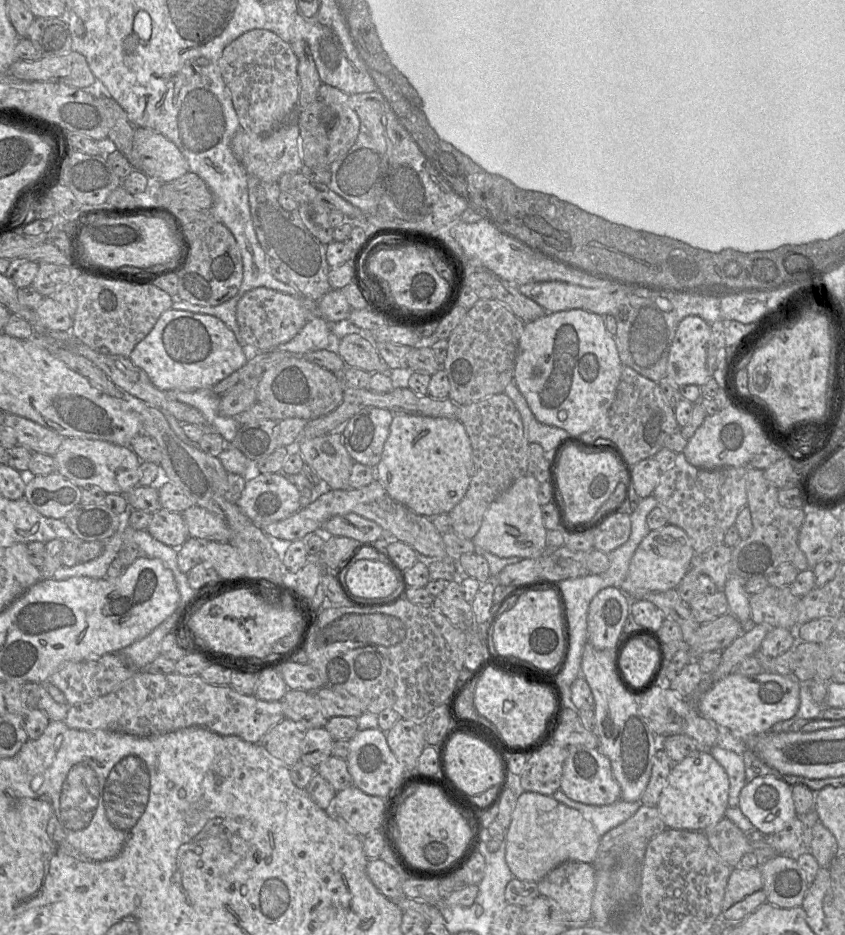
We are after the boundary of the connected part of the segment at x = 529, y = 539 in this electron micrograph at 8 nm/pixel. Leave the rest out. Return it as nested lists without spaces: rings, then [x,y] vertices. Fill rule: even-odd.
[[[526,474],[499,495],[485,511],[478,532],[471,539],[475,548],[505,558],[537,558],[545,554],[547,529],[538,502],[539,484],[532,474]]]

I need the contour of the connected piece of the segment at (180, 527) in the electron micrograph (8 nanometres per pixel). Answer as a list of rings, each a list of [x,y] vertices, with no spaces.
[[[161,508],[152,513],[146,531],[158,541],[178,549],[190,537],[181,513]]]

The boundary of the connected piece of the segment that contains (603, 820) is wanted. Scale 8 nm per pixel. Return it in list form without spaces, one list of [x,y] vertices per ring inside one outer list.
[[[561,789],[555,791],[552,797],[560,803],[578,810],[591,821],[600,837],[632,817],[642,805],[640,799],[638,801],[619,799],[608,805],[587,805],[569,799]]]

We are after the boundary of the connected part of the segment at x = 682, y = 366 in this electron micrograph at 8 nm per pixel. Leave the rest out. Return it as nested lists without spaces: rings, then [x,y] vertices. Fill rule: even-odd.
[[[686,316],[678,325],[669,348],[666,377],[676,386],[702,386],[709,379],[707,367],[711,326],[699,316]]]

